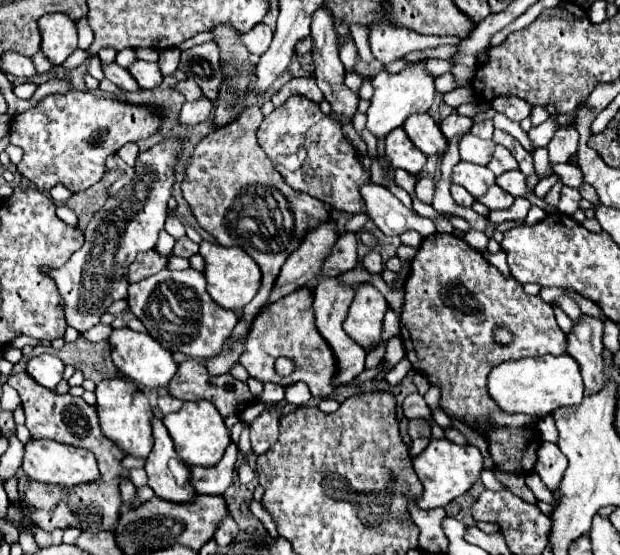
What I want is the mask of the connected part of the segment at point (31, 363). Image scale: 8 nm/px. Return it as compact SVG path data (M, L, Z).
M41 353L31 357L25 367L27 375L45 389L53 389L63 379L63 369L65 365L59 361L59 357L51 353Z

